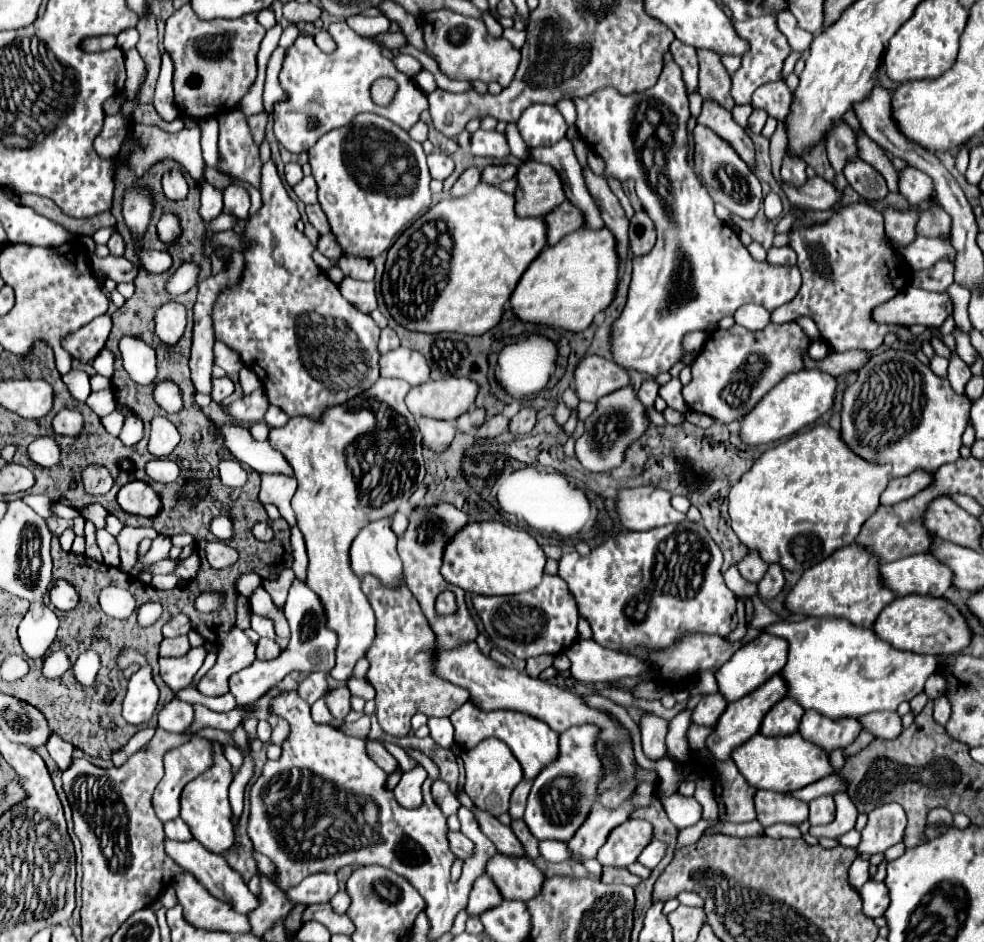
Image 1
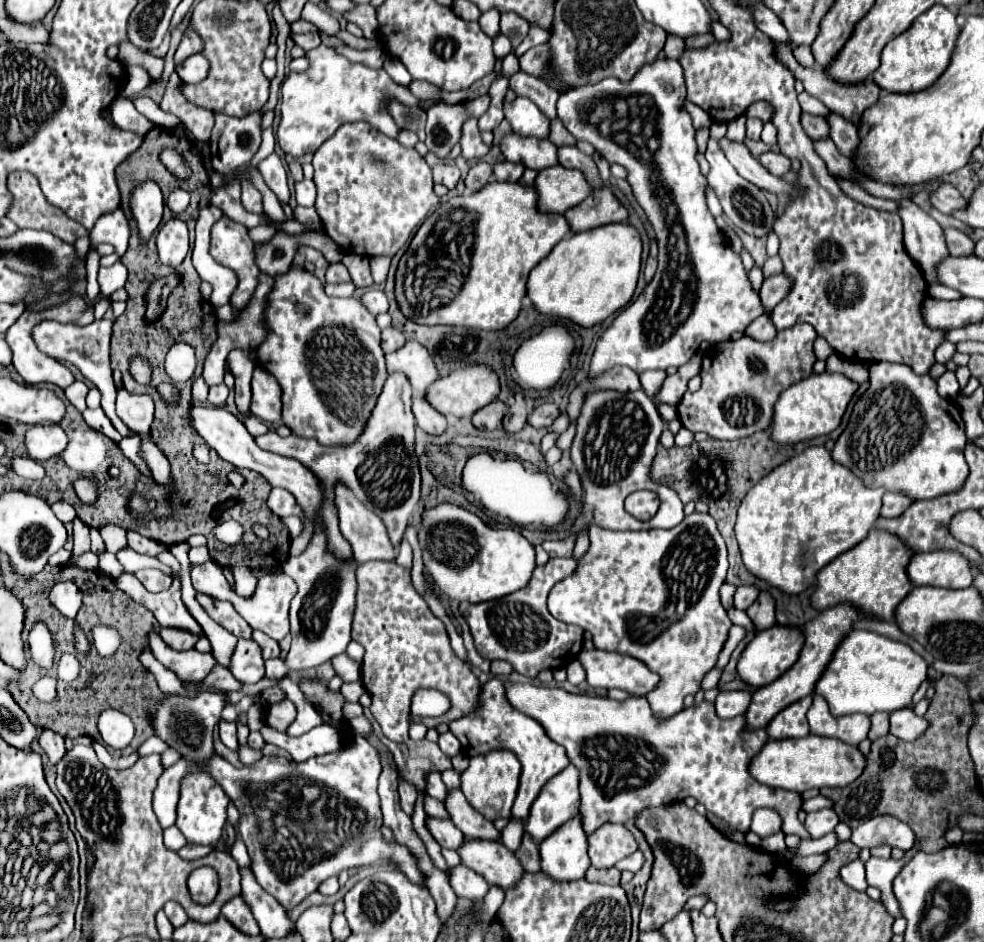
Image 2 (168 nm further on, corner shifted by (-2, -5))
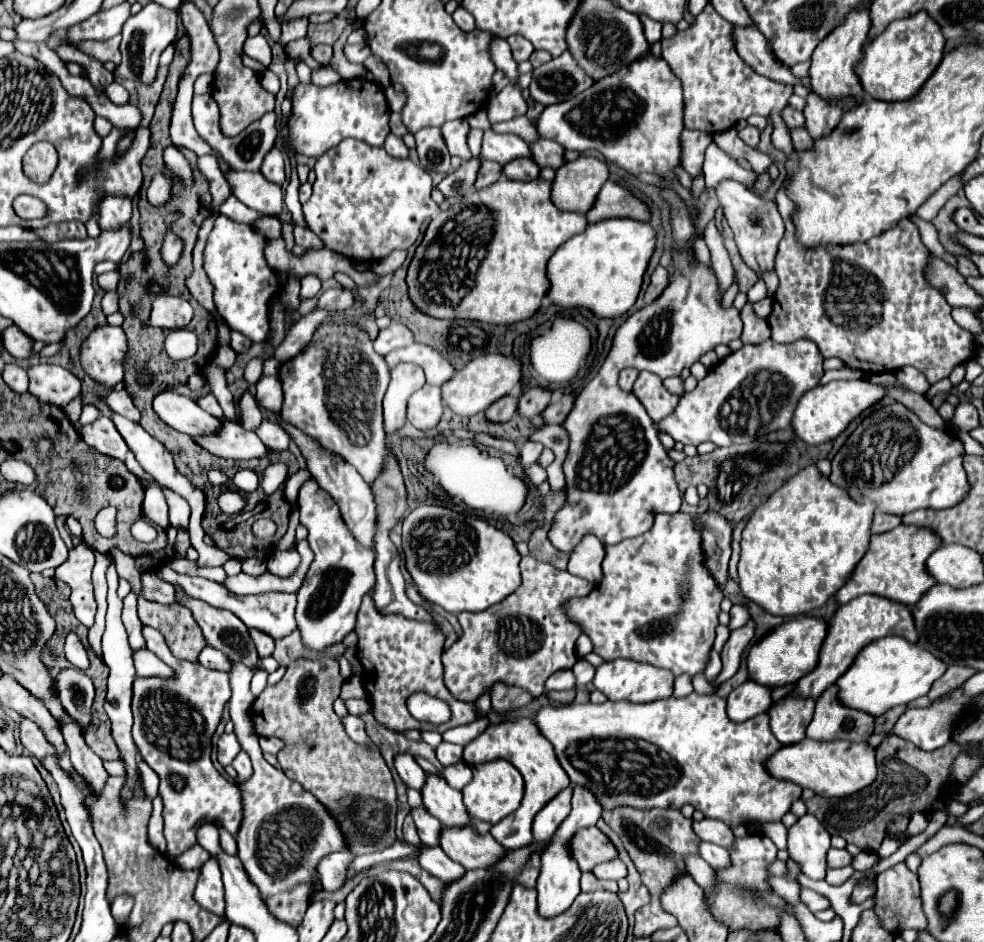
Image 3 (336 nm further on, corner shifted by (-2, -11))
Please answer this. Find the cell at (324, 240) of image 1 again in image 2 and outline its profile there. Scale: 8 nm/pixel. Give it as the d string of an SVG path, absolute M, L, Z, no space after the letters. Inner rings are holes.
M342 262L328 266L326 282L346 282L346 280L350 280L350 276L348 276L348 270L346 270L346 266Z

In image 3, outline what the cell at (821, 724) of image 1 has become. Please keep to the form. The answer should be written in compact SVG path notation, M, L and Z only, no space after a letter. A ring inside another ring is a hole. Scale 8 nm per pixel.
M830 686L818 700L814 718L806 728L812 740L868 740L874 732L874 716L846 708L838 700L838 686Z

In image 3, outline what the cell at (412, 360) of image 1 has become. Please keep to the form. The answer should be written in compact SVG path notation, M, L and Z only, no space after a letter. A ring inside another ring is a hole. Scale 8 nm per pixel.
M416 342L406 346L406 348L394 350L394 352L386 354L384 358L386 358L390 368L400 364L400 362L414 362L414 364L422 366L424 374L426 374L426 382L432 386L442 386L454 374L454 366L440 352L436 352L430 346L416 344Z

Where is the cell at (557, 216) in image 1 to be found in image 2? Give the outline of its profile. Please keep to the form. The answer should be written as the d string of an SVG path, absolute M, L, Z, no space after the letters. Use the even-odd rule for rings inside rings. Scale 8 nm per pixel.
M604 188L590 194L578 206L566 210L564 216L570 224L570 232L576 234L576 232L598 228L602 224L624 222L628 220L628 210L614 198L610 188Z

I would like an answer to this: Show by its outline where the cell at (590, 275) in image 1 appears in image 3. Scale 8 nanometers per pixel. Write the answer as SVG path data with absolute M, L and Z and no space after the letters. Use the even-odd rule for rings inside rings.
M610 218L588 224L584 232L566 240L548 260L548 298L558 306L590 308L600 318L622 316L638 298L654 248L656 232L648 222Z

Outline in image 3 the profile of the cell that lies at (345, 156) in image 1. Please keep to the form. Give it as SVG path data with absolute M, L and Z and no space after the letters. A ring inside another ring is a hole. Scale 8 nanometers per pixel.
M344 140L330 152L322 154L316 160L316 182L312 186L310 200L302 206L306 226L324 240L326 248L356 260L356 262L374 262L388 256L392 250L408 250L426 218L440 212L438 204L430 198L432 178L410 158L392 158L382 148L368 146L360 140Z

